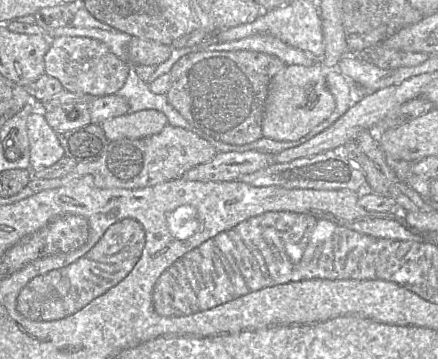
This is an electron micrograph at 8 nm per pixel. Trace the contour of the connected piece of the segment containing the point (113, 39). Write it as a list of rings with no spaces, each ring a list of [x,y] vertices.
[[[72,25],[56,28],[47,32],[50,34],[50,39],[59,36],[89,37],[97,39],[105,43],[117,57],[125,61],[128,61],[127,45],[133,37],[123,32],[113,33],[98,28],[75,27]]]

